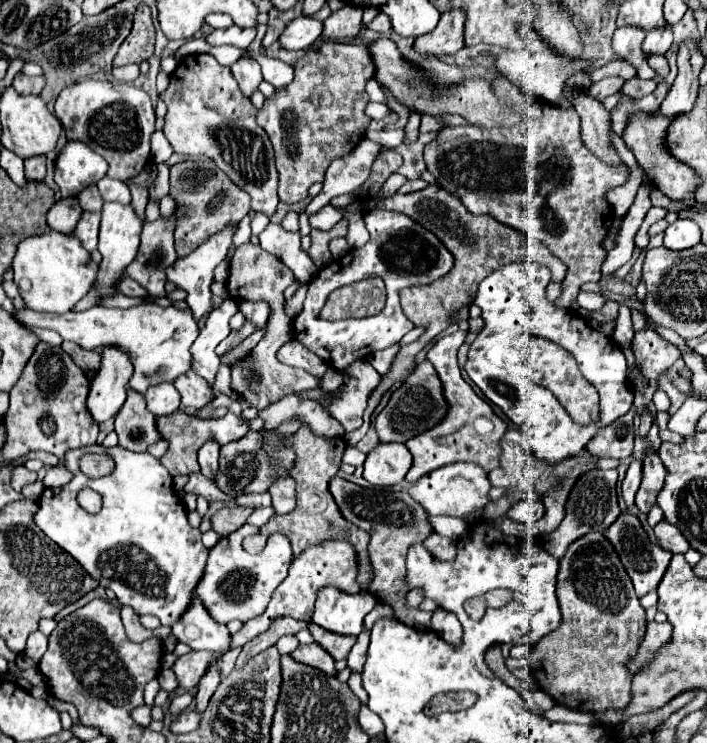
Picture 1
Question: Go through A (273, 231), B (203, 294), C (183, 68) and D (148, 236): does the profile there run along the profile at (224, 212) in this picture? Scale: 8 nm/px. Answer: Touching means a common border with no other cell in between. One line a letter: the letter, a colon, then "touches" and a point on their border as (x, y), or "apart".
A: apart
B: touches (207, 239)
C: touches (227, 176)
D: touches (173, 236)

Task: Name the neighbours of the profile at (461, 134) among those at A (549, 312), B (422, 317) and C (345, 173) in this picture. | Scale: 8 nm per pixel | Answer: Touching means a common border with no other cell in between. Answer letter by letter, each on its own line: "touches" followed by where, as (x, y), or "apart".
A: touches (561, 306)
B: touches (478, 214)
C: apart

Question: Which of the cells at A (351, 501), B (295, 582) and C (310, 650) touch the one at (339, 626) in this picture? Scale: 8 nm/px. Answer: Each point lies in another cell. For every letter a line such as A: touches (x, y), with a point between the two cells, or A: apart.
A: touches (374, 594)
B: touches (335, 587)
C: apart

